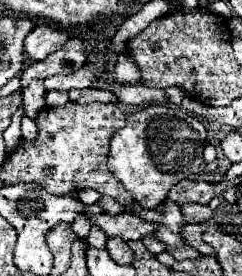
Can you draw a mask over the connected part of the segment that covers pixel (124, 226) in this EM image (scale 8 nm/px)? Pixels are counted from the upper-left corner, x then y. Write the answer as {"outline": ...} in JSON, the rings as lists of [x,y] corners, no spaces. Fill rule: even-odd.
{"outline":[[[122,213],[122,215],[90,215],[92,223],[98,225],[102,231],[106,231],[108,237],[122,237],[124,241],[130,239],[144,239],[152,231],[156,231],[160,225],[158,223],[148,223],[132,213]]]}

